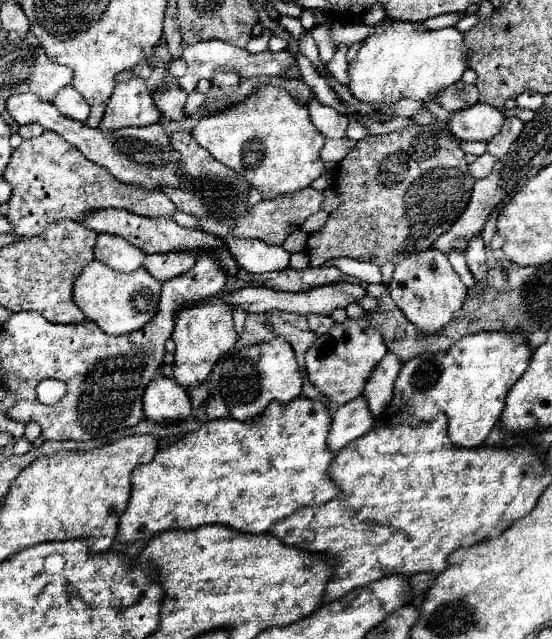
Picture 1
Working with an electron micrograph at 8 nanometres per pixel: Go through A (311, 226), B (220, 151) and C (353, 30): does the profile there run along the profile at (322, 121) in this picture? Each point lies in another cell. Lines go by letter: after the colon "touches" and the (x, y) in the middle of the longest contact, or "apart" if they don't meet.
A: apart
B: touches (312, 122)
C: apart

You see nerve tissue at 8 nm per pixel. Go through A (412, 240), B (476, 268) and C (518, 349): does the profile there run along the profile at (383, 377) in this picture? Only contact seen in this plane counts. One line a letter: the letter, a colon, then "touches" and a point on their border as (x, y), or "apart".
A: apart
B: apart
C: touches (392, 392)

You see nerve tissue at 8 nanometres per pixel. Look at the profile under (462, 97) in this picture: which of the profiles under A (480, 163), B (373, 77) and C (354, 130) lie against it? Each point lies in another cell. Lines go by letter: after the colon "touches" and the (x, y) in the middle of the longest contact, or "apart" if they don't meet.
A: apart
B: touches (446, 87)
C: apart

